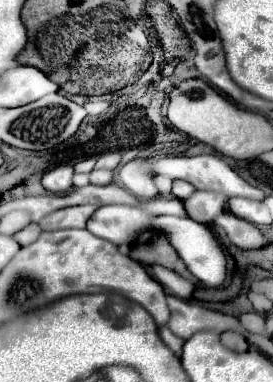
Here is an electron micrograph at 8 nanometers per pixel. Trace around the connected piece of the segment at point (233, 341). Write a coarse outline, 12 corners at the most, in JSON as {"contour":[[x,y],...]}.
{"contour":[[223,332],[223,346],[247,352],[247,340],[237,332]]}

